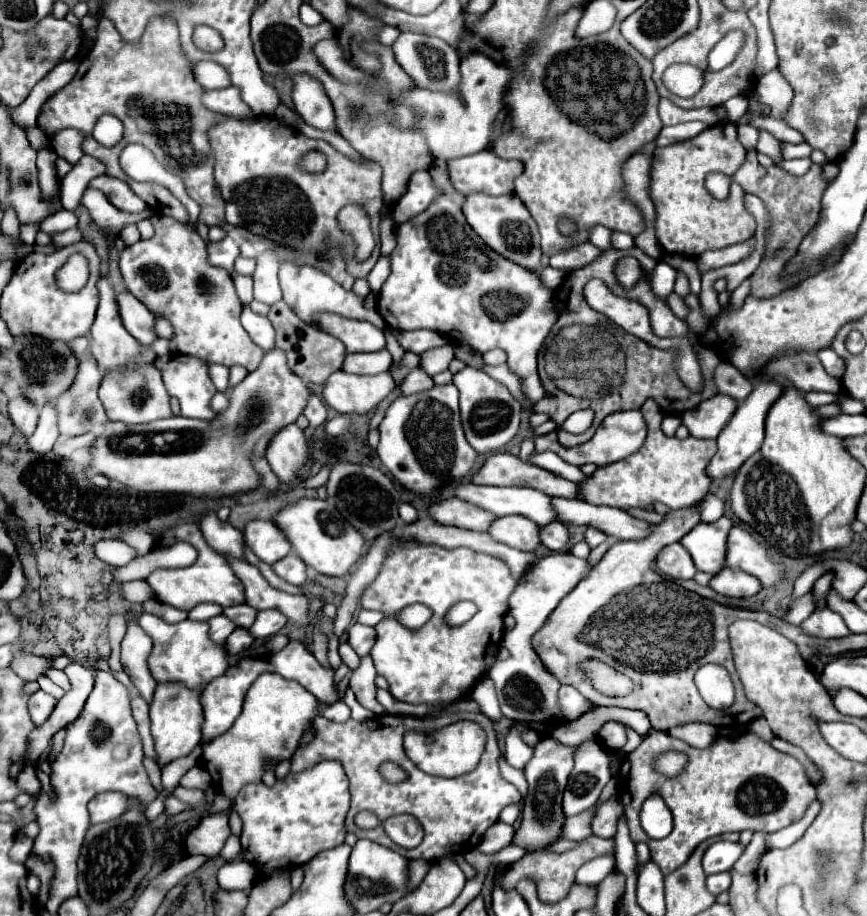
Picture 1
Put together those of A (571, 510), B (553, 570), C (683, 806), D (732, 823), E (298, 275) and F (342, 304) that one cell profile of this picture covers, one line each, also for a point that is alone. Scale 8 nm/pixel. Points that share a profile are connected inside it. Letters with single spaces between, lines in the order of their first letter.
A
B
C D
E F

